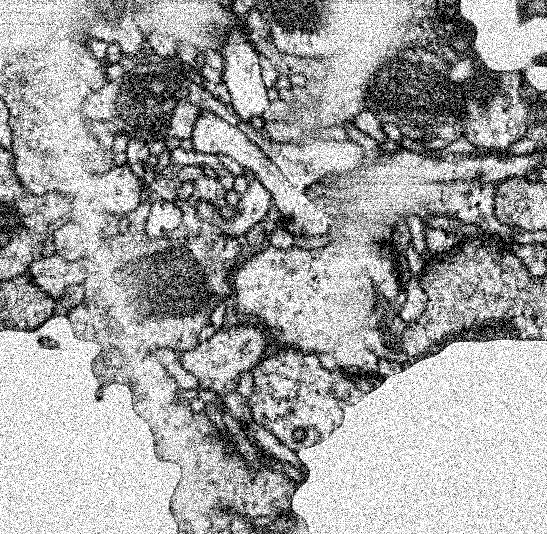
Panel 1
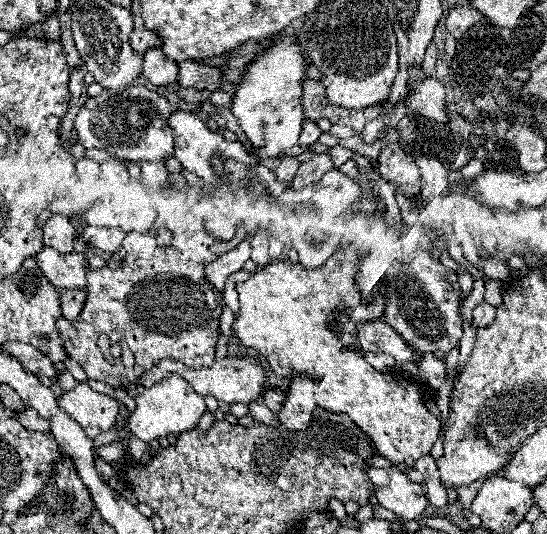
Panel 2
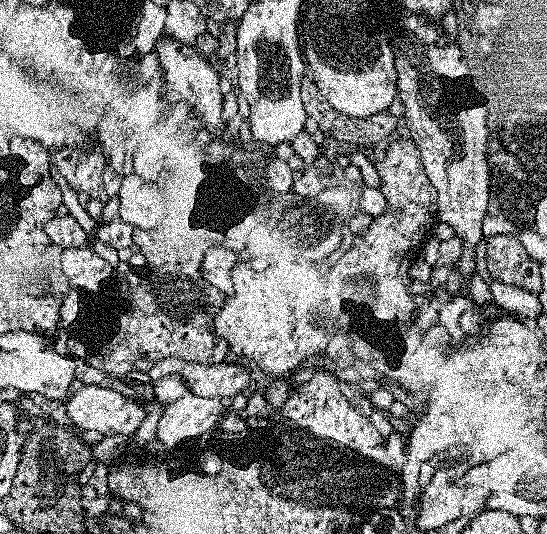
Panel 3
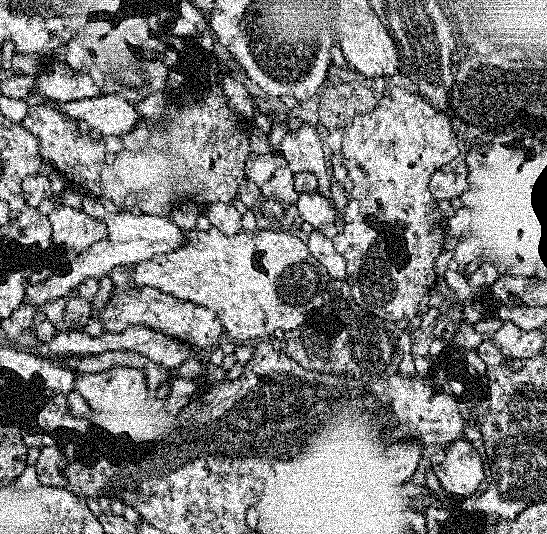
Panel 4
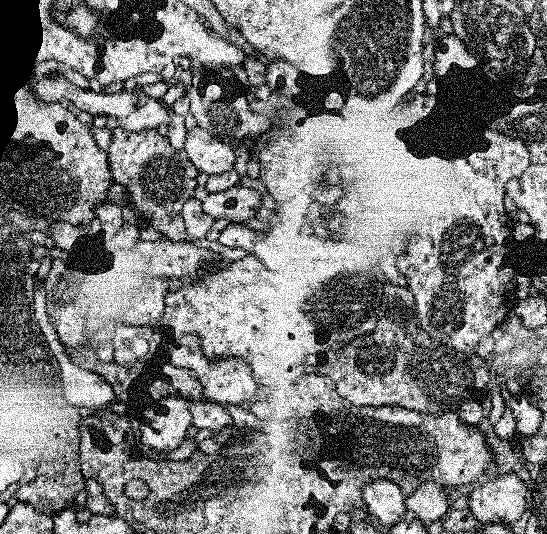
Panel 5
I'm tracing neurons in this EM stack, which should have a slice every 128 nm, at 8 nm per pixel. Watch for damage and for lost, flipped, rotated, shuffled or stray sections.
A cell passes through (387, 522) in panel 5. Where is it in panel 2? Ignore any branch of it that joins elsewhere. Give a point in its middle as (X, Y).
(394, 490)

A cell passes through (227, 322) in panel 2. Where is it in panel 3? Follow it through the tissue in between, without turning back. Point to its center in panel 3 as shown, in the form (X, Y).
(217, 269)

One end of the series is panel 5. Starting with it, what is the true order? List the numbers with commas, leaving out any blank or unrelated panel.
5, 4, 3, 2, 1

